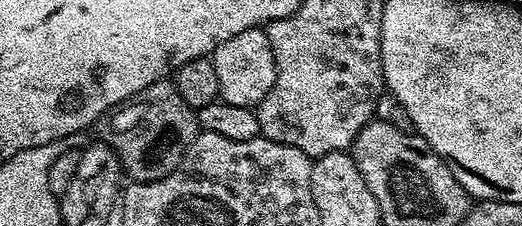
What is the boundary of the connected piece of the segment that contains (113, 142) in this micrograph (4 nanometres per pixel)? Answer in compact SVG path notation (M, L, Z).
M168 79L155 81L150 87L138 91L130 99L116 106L103 118L103 125L104 130L101 131L99 140L120 156L120 168L127 176L128 173L132 176L133 182L157 181L170 175L170 171L174 171L182 163L184 152L194 143L198 132L196 110L188 106L182 95L178 95L175 84Z

